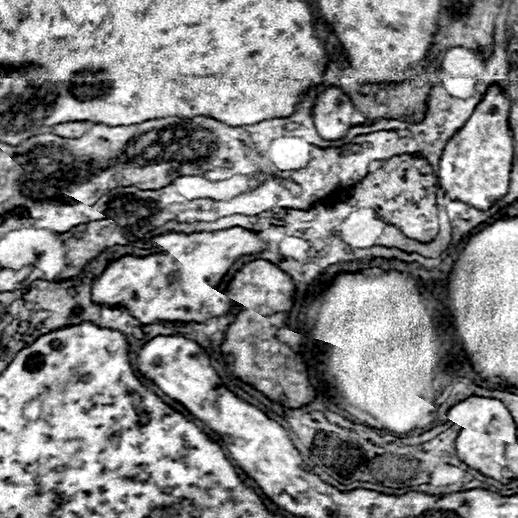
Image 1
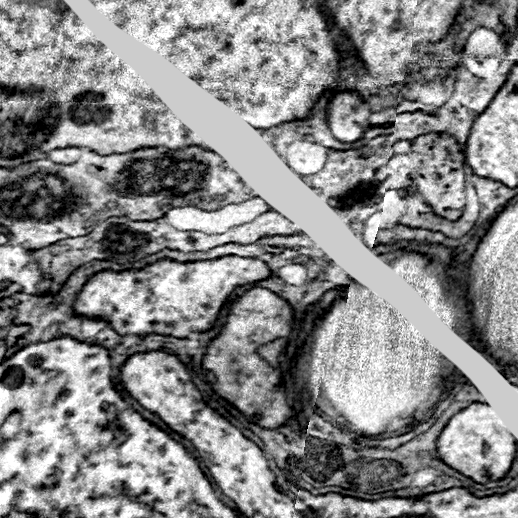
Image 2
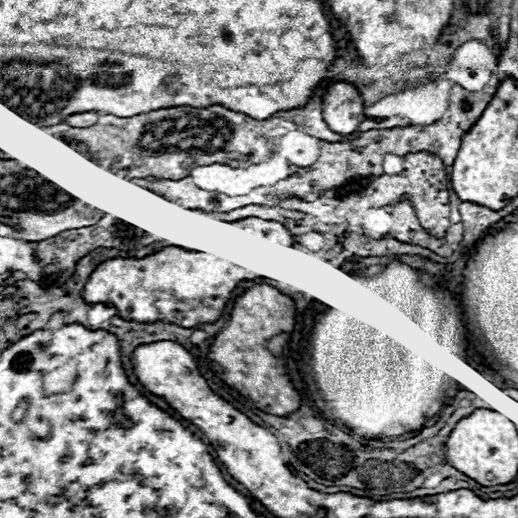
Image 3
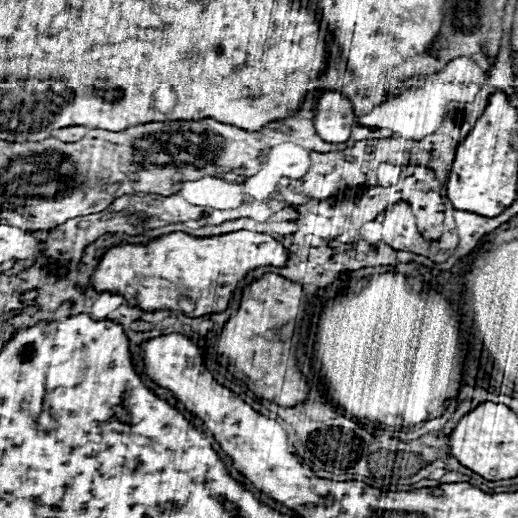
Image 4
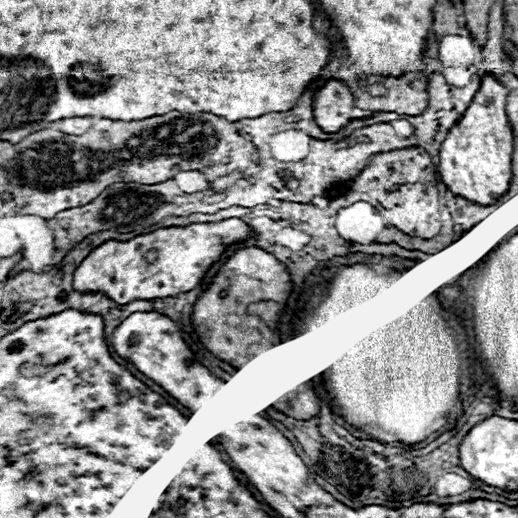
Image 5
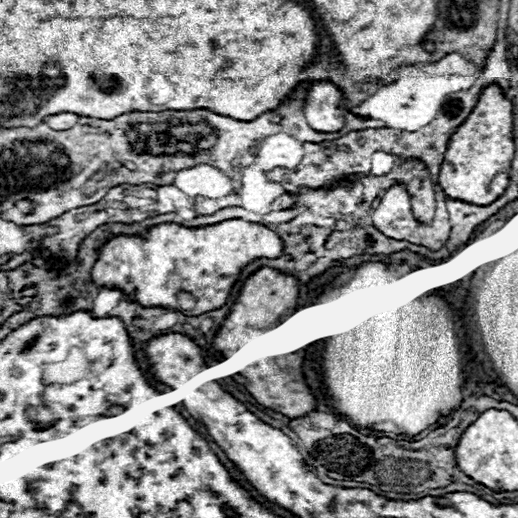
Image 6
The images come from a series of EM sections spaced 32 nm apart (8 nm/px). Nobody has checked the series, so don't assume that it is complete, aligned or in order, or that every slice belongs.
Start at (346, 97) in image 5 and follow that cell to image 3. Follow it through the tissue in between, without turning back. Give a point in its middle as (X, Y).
(343, 106)

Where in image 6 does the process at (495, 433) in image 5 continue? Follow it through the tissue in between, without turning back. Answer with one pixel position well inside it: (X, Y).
(494, 451)

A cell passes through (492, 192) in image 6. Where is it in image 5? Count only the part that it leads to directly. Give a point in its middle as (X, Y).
(476, 162)

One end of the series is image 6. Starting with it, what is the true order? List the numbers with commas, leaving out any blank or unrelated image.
6, 4, 3, 2, 1, 5

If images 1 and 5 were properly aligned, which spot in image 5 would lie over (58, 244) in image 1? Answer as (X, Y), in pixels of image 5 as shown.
(43, 231)

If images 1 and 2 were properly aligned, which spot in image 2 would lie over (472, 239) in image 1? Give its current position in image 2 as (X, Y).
(499, 217)

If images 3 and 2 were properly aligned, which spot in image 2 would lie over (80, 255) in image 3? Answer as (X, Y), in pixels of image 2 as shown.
(75, 265)

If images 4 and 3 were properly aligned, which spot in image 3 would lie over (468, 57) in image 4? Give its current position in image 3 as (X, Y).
(477, 42)

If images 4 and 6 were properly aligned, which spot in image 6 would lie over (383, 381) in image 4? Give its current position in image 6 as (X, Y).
(388, 390)

